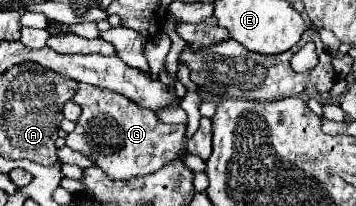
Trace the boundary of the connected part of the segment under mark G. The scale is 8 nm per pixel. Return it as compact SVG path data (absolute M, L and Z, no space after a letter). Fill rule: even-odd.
M80 83L74 101L82 107L82 117L76 123L76 129L66 137L66 145L86 153L108 177L116 181L154 173L186 153L184 125L166 125L156 117L156 113L140 109L124 95Z

